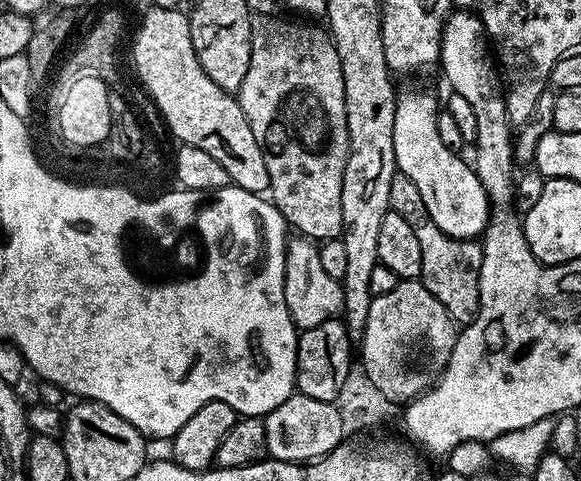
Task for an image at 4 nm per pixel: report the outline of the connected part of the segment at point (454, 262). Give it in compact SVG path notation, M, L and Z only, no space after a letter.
M399 171L393 175L389 206L392 212L407 218L411 230L415 230L415 238L419 238L419 250L423 250L423 266L419 277L421 283L427 290L431 290L431 294L435 294L435 298L439 298L439 302L445 307L447 314L454 322L461 326L470 324L475 318L479 306L479 266L482 261L480 243L477 240L456 240L443 234L443 230L439 230L439 226L435 226L435 222L431 222L431 218L427 214L427 206L423 206L423 197L419 195L415 182L411 182L411 178L407 178Z

